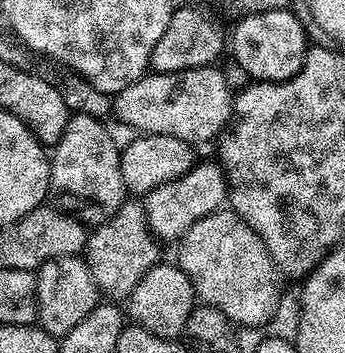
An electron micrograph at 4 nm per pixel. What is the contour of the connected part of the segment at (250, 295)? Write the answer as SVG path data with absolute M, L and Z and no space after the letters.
M231 210L212 212L210 216L204 216L199 222L195 222L195 226L185 231L176 248L175 263L183 270L183 274L187 274L187 278L191 278L196 299L202 305L219 310L233 325L242 329L261 330L261 327L265 328L271 324L283 288L277 285L279 273L273 267L273 259L267 254L259 234L255 234L255 230L247 226L247 222L243 222Z

